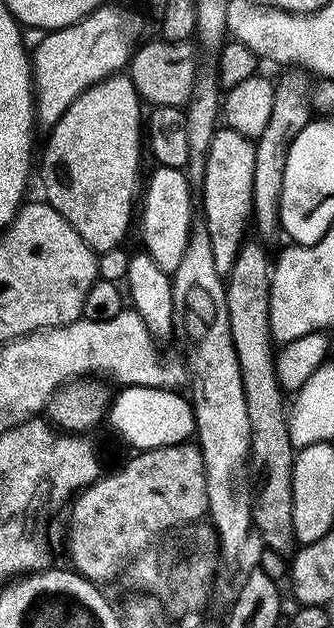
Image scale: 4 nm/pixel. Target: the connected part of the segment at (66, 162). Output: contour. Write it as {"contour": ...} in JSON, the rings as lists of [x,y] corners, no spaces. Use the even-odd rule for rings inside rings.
{"contour":[[[127,75],[105,77],[87,91],[83,91],[67,107],[63,116],[53,124],[45,145],[45,154],[40,154],[41,185],[45,188],[44,200],[48,201],[84,241],[98,254],[118,248],[129,229],[129,220],[134,220],[133,196],[138,196],[137,172],[141,169],[141,149],[143,153],[143,102],[133,80]]]}

